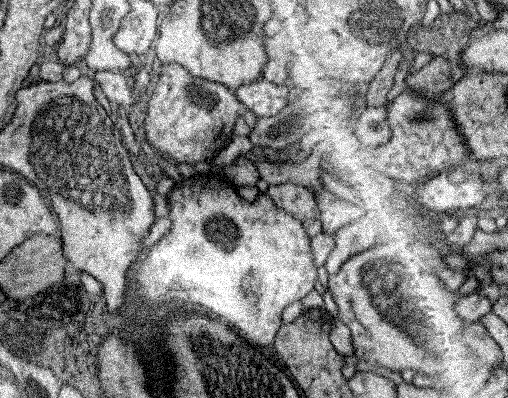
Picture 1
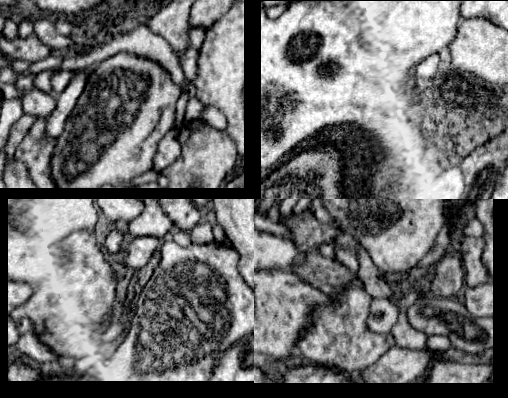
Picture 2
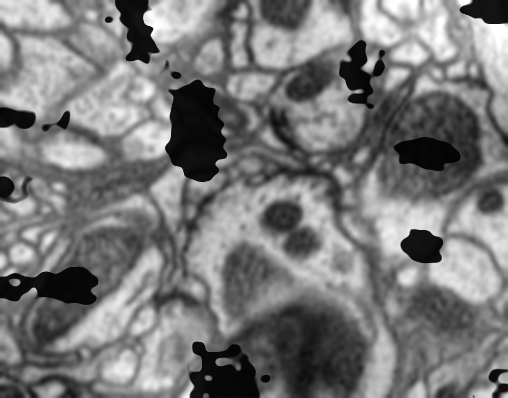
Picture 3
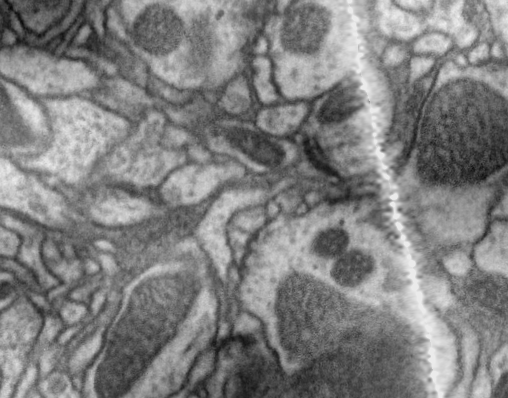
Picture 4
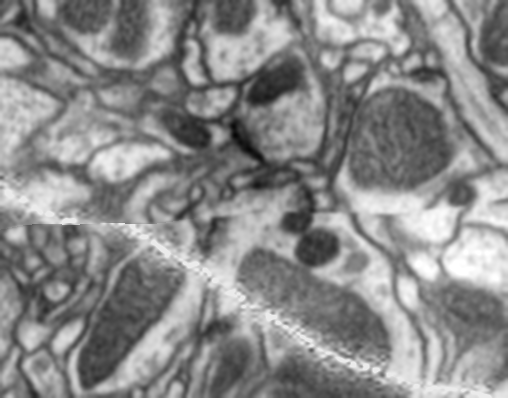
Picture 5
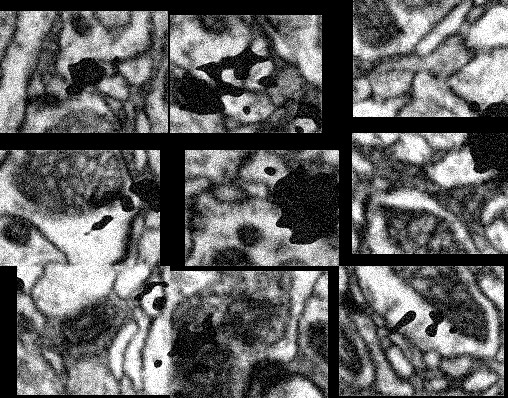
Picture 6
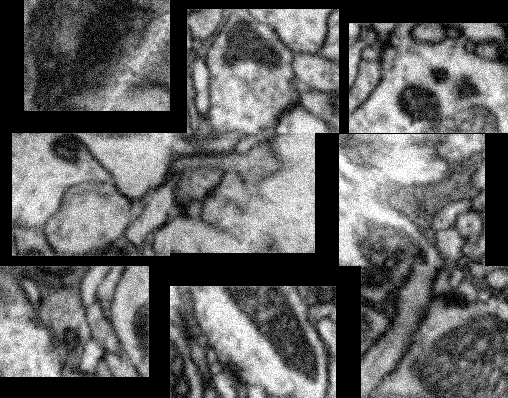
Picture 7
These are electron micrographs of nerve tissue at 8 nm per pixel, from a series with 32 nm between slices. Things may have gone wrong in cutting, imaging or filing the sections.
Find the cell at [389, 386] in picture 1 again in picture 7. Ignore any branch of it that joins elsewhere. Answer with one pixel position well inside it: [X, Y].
[223, 382]

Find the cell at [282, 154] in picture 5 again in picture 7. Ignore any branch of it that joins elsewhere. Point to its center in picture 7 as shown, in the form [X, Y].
[250, 77]

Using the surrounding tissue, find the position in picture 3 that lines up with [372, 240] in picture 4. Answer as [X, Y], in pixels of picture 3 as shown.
[325, 218]

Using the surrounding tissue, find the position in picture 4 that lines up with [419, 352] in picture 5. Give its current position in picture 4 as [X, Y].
[452, 348]

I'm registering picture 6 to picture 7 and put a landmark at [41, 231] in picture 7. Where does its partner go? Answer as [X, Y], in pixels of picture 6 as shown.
[27, 298]

